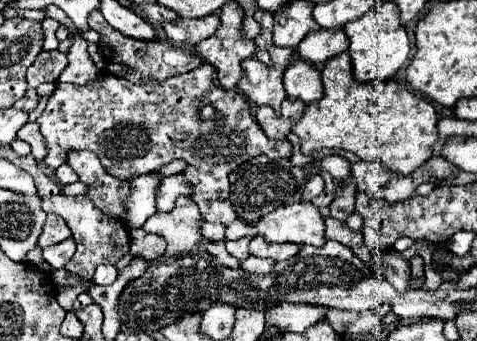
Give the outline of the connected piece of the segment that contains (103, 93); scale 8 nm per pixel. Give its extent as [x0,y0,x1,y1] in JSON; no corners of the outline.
[37,62,291,226]

